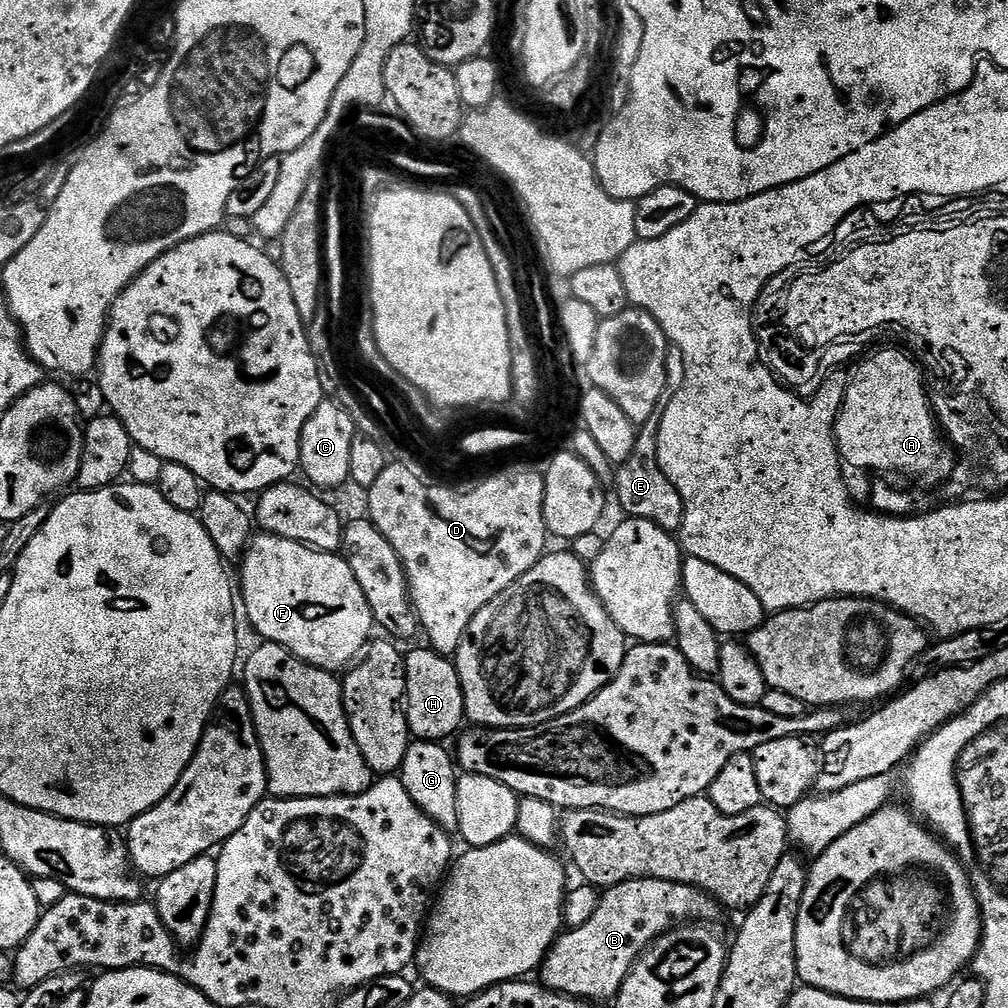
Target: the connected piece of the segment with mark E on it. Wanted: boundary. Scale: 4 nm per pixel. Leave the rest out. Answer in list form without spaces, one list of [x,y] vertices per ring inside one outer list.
[[[659,415],[646,418],[646,422],[639,425],[634,454],[630,454],[630,458],[626,458],[626,462],[622,462],[615,469],[614,489],[616,488],[616,500],[625,517],[654,522],[654,526],[662,526],[662,530],[676,534],[684,521],[684,503],[674,482],[670,482],[670,478],[662,474],[662,466],[658,466],[659,425]]]

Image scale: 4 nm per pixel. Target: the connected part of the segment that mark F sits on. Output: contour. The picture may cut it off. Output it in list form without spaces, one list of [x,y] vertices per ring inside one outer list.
[[[256,534],[253,535],[248,550],[242,557],[240,566],[238,592],[239,595],[240,592],[244,595],[244,612],[248,615],[249,622],[256,627],[256,632],[261,636],[259,638],[261,641],[282,646],[286,651],[293,652],[299,660],[305,660],[307,664],[313,664],[315,668],[325,668],[327,672],[333,674],[343,673],[365,651],[366,645],[373,635],[373,633],[371,634],[372,628],[374,629],[370,602],[366,602],[366,594],[362,594],[362,586],[358,586],[358,578],[354,578],[354,570],[350,570],[350,566],[344,561],[343,555],[334,552],[320,552],[317,548],[307,548],[305,544],[299,544],[286,538],[278,538],[277,536],[267,534]]]

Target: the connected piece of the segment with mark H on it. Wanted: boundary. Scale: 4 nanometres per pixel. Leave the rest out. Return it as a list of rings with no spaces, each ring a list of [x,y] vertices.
[[[423,647],[409,651],[404,658],[408,731],[416,740],[444,742],[447,736],[455,737],[461,731],[460,723],[465,723],[464,691],[455,663],[447,656],[439,656],[431,647]]]

